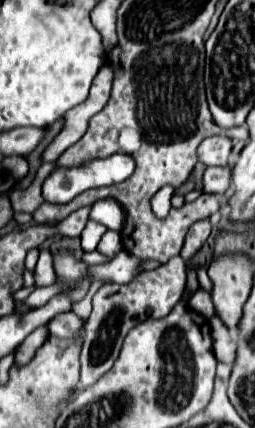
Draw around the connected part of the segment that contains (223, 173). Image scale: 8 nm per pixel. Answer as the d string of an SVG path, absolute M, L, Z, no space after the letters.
M231 166L207 168L203 174L203 194L225 194L231 184Z

